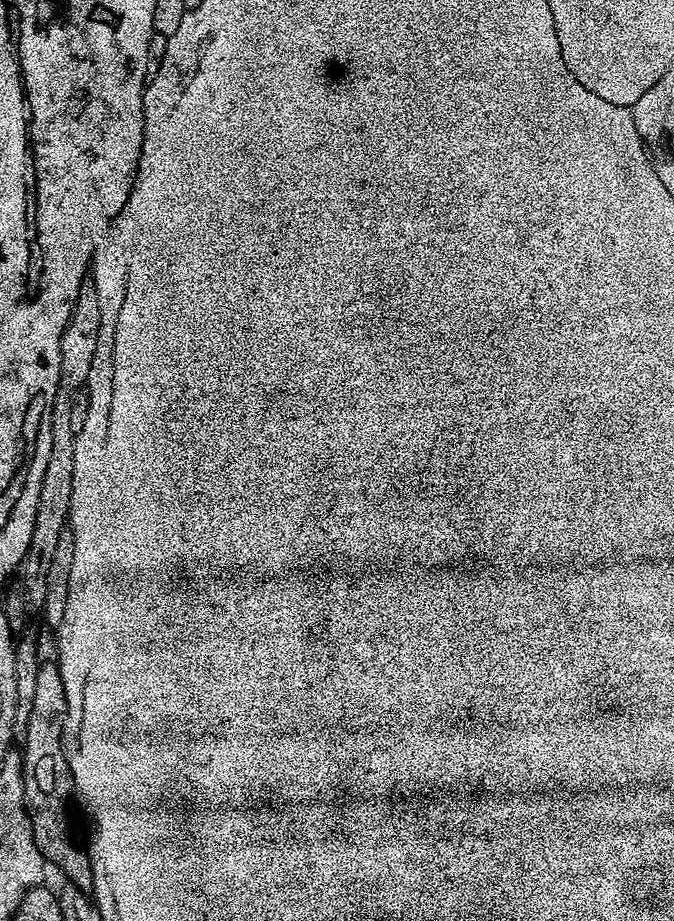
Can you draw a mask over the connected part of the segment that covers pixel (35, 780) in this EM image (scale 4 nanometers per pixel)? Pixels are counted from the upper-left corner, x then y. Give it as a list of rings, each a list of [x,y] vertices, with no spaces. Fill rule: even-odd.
[[[41,663],[38,683],[34,693],[34,707],[30,710],[30,722],[26,722],[26,734],[22,738],[24,762],[24,805],[30,818],[32,837],[45,861],[57,868],[67,883],[81,890],[92,884],[94,862],[83,847],[76,845],[72,837],[72,824],[68,821],[68,799],[74,796],[74,773],[69,753],[64,753],[64,719],[68,716],[68,700],[63,685],[59,663]]]

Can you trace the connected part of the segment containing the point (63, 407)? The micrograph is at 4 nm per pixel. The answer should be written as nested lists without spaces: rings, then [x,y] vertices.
[[[86,288],[80,293],[72,307],[72,316],[68,320],[66,330],[62,334],[60,349],[62,358],[59,360],[60,376],[56,387],[55,398],[52,400],[51,422],[48,425],[48,443],[46,471],[42,478],[42,489],[39,495],[38,512],[35,515],[34,531],[31,534],[30,546],[18,569],[20,576],[20,594],[31,611],[43,606],[48,596],[47,578],[58,552],[62,532],[66,530],[69,506],[73,496],[73,480],[78,476],[78,457],[75,454],[76,433],[71,425],[74,394],[86,385],[88,372],[92,365],[99,328],[101,328],[102,308],[100,298],[95,289]]]

